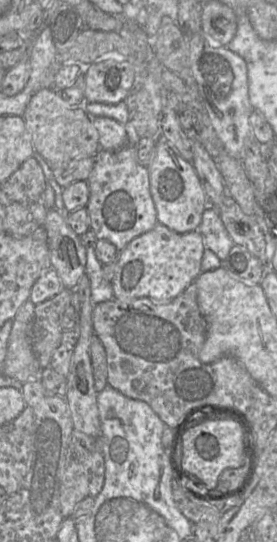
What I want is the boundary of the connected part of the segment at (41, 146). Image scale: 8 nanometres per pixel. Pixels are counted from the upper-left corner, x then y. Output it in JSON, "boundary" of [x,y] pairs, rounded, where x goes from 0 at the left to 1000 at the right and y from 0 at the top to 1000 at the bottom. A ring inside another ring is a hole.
{"boundary":[[[155,162],[119,175],[83,220],[126,280],[188,310],[227,310],[267,293],[343,292],[368,277],[329,212],[238,188],[199,162]]]}

